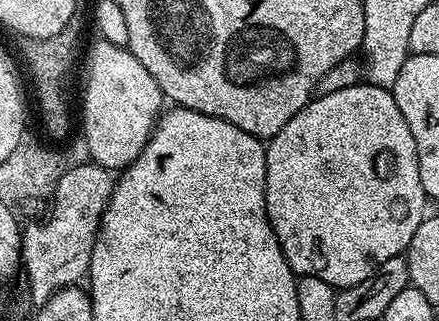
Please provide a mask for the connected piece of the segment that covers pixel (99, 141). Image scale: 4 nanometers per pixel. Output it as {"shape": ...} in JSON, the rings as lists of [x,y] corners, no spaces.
{"shape":[[[104,40],[97,41],[87,54],[87,83],[83,86],[83,131],[81,137],[88,144],[90,161],[112,172],[122,171],[137,156],[151,139],[159,115],[165,106],[165,99],[157,80],[145,72],[145,64],[137,60],[130,50],[115,46]]]}

